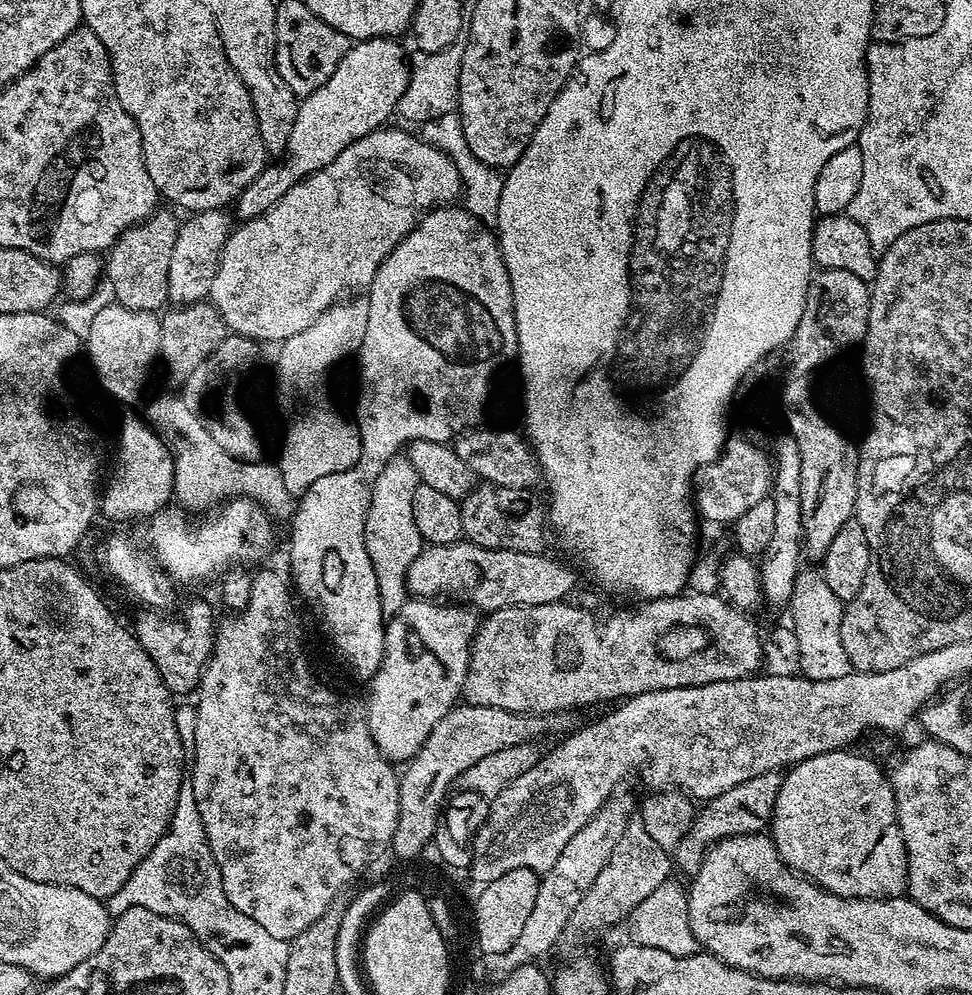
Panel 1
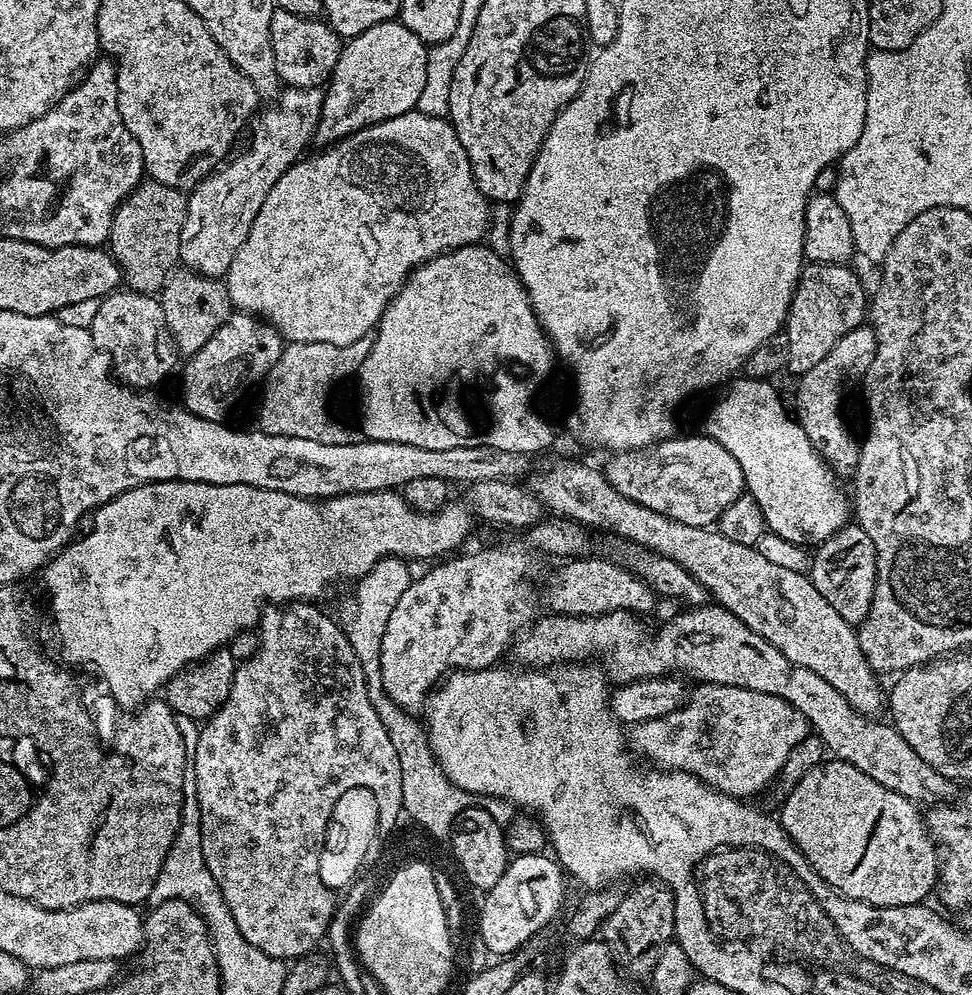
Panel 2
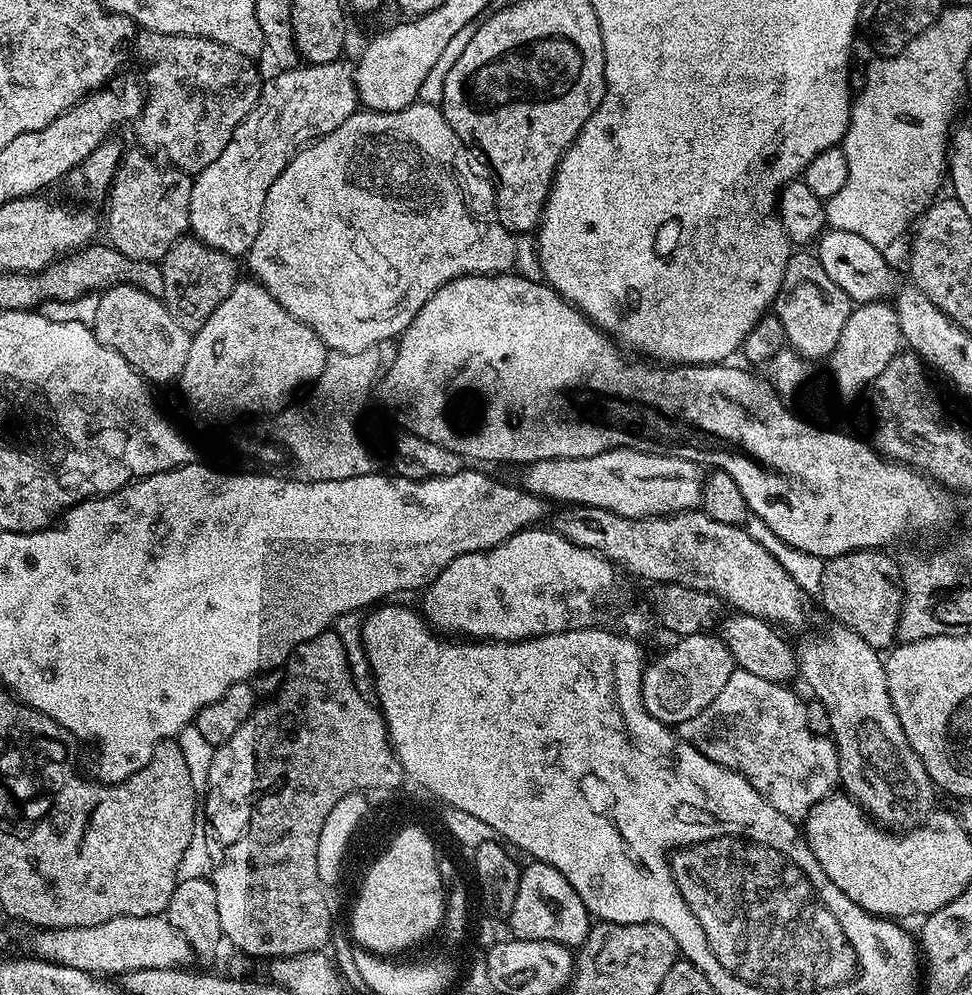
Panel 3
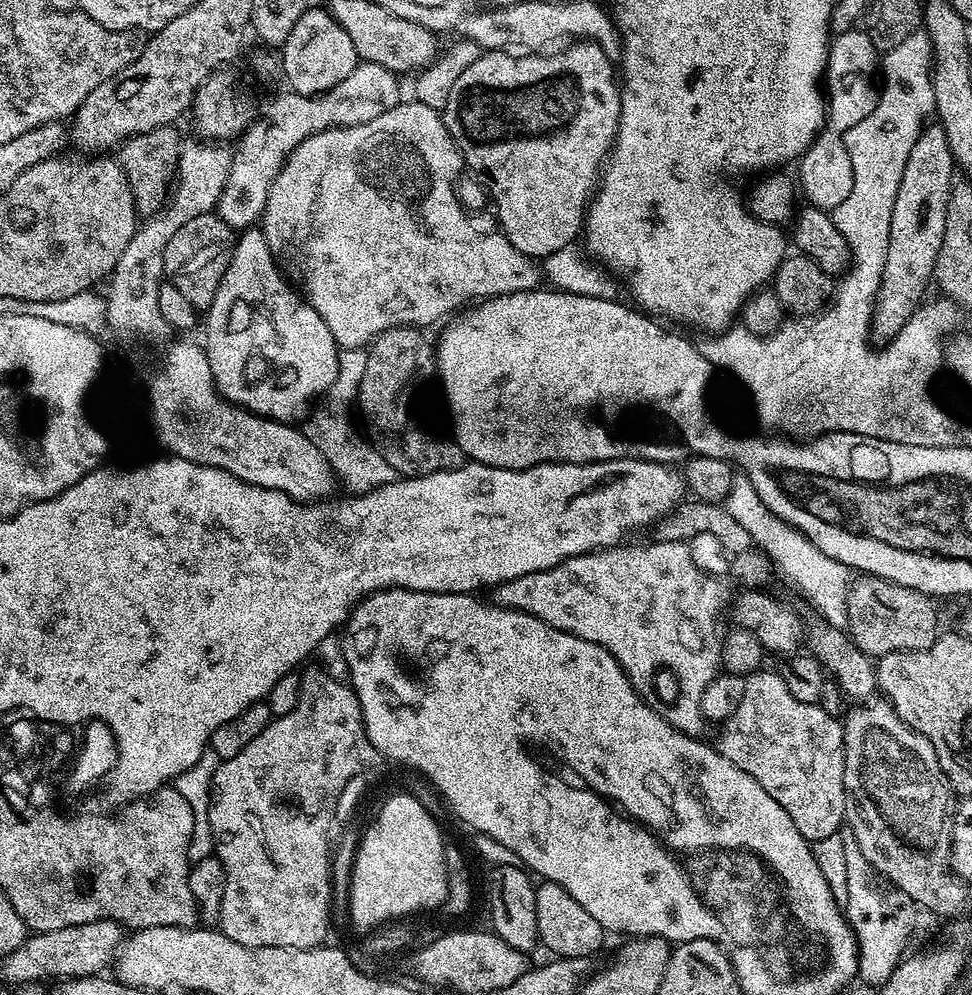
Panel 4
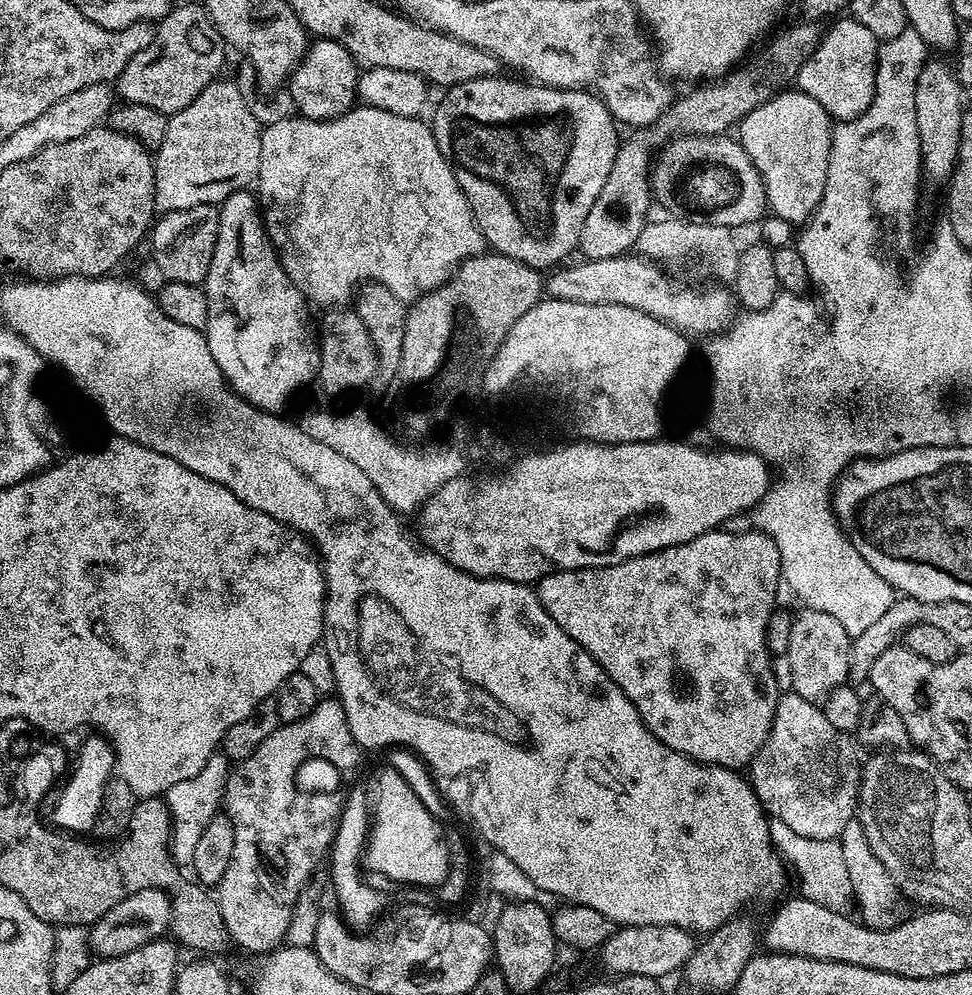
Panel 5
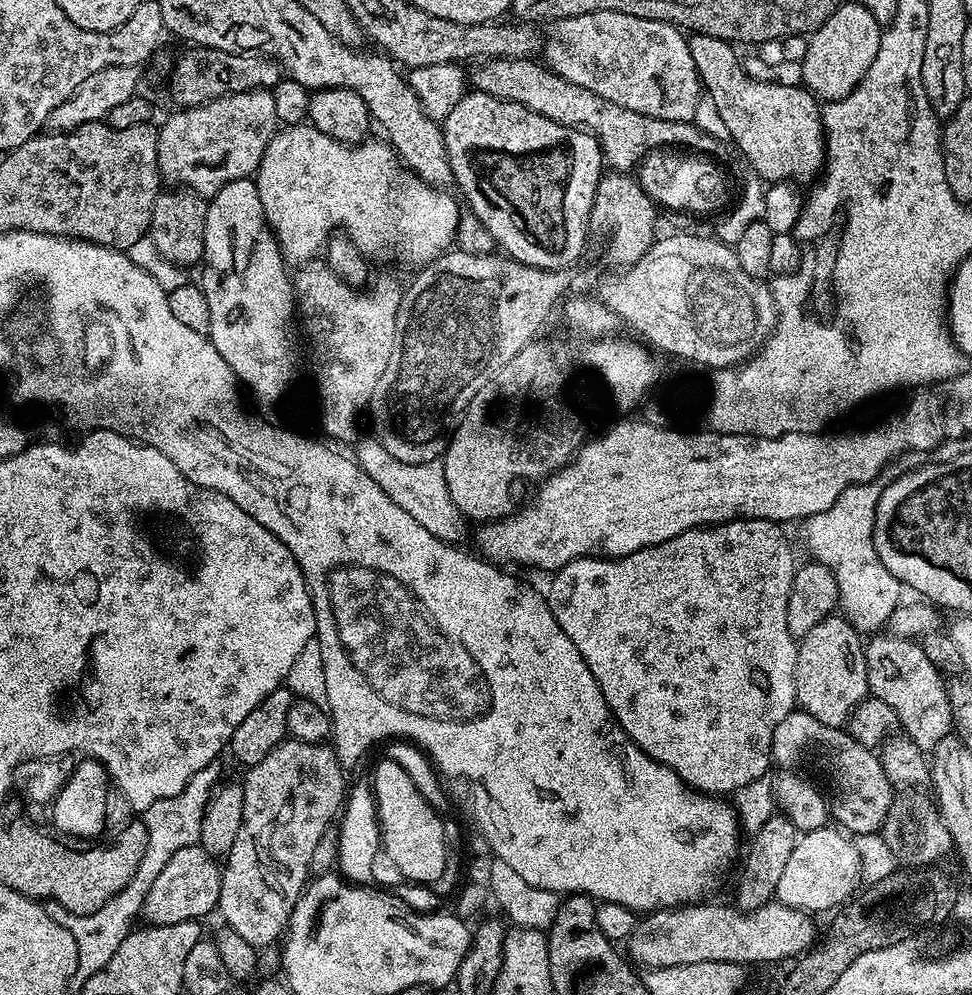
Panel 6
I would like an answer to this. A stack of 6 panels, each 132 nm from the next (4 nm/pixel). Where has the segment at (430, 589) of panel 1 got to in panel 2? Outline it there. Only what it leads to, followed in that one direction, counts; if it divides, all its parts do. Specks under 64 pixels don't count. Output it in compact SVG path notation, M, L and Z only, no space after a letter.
M589 554L583 558L572 558L564 564L548 580L548 585L542 588L542 596L548 599L548 604L553 613L561 616L601 616L611 612L631 612L633 614L645 614L652 607L654 609L658 604L658 597L652 591L652 587L646 582L642 582L633 572L627 568L620 568L607 558L601 558L599 555Z

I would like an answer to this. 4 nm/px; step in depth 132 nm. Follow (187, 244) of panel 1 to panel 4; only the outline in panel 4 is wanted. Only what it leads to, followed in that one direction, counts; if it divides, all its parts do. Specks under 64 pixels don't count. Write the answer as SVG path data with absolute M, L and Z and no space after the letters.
M360 62L347 78L342 78L342 82L338 82L338 86L322 94L303 96L291 90L284 90L281 96L274 97L268 104L268 116L262 117L261 115L253 119L252 123L240 133L238 137L240 145L235 145L230 174L226 178L226 186L222 190L220 201L216 203L215 211L233 230L243 230L255 225L263 217L270 186L284 165L284 159L288 154L294 151L307 136L312 136L316 132L321 132L326 128L349 128L355 124L370 122L378 118L378 114L386 114L386 110L394 110L394 106L402 102L400 84L396 80L399 80L397 73L392 72L386 66Z

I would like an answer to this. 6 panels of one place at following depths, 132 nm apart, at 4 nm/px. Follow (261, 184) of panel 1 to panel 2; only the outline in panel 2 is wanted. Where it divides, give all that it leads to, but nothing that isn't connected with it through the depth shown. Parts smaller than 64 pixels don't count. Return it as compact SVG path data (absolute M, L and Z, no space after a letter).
M399 19L387 20L351 37L341 47L336 69L326 84L315 143L335 144L358 130L413 111L426 82L429 45L423 44Z

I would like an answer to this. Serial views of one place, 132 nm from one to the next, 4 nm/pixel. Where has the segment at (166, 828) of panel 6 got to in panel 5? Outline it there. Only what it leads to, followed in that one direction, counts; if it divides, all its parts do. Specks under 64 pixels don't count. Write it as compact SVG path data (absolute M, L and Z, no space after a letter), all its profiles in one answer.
M223 751L213 752L210 758L206 758L206 766L194 774L194 778L185 778L183 782L174 782L170 790L163 794L163 801L168 805L168 812L172 816L172 860L178 866L191 865L194 858L194 850L202 838L202 830L221 811L224 803L224 791L228 781L230 761Z

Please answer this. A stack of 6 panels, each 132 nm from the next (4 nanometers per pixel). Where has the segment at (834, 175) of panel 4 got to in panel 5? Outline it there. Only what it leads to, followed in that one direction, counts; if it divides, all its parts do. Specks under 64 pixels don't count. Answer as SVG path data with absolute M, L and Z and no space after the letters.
M850 16L840 19L825 31L815 51L801 66L796 79L797 89L810 94L836 122L853 120L869 108L876 93L876 60L880 57L880 44L866 26Z

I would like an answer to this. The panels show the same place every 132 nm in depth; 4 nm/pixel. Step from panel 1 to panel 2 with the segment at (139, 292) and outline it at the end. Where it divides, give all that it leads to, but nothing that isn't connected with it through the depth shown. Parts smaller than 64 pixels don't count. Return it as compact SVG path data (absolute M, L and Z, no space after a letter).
M151 178L145 179L118 205L112 219L112 229L108 235L107 243L110 245L110 253L113 259L116 260L121 270L123 283L131 291L156 294L164 287L180 259L182 222L186 222L187 209L188 196L181 189L166 186Z

